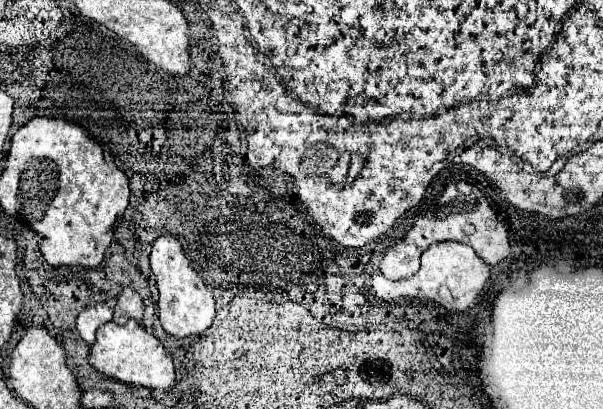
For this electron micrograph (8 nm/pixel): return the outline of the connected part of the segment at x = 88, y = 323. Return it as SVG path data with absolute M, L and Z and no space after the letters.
M101 303L101 305L95 305L95 307L87 307L85 311L79 313L77 317L77 331L81 335L81 339L87 343L87 345L93 345L95 343L95 331L111 321L113 317L113 309L107 305L107 303Z

